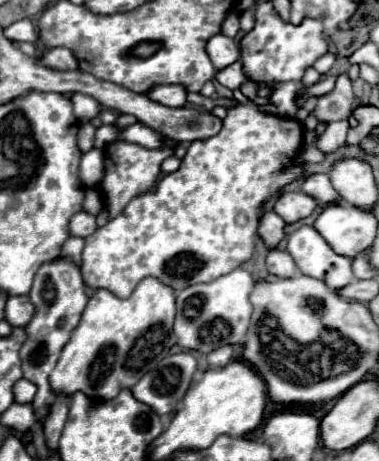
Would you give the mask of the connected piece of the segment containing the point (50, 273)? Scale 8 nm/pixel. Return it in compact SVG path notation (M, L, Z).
M61 257L55 261L45 263L43 267L39 267L35 279L33 279L33 287L29 293L29 299L35 307L33 319L29 321L29 325L25 325L25 333L27 333L27 341L21 347L21 369L23 369L23 379L31 381L33 385L37 385L37 393L31 401L33 409L41 409L49 403L49 399L53 397L51 385L49 385L49 373L53 371L59 353L63 349L63 345L69 341L71 331L79 325L81 313L87 305L87 295L83 289L83 279L81 279L81 271L77 265L73 265L69 259Z

